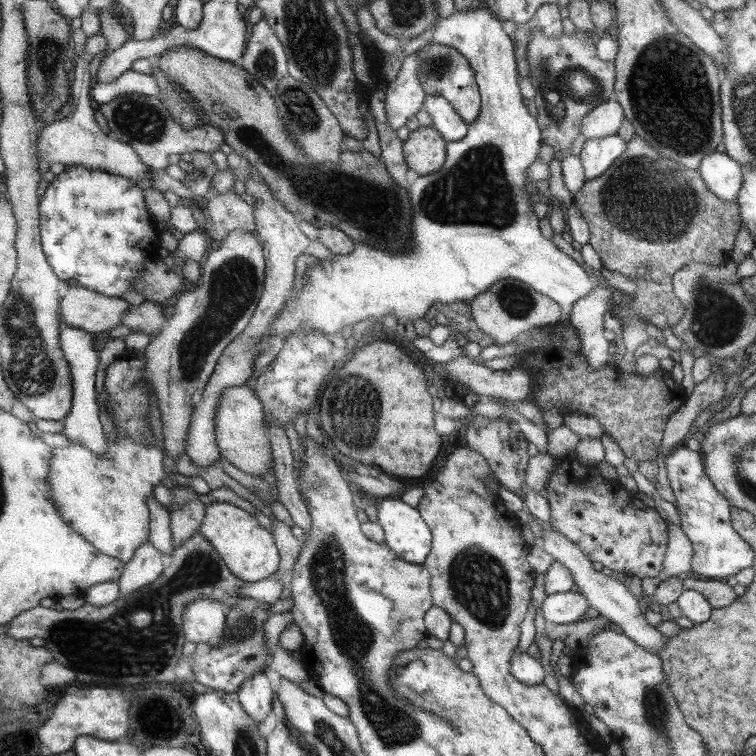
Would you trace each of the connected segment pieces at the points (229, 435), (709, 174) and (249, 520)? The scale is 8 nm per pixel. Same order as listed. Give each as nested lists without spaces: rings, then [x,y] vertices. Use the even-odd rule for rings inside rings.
[[[243,385],[223,388],[213,417],[213,434],[219,456],[229,464],[252,477],[261,477],[271,467],[271,444],[268,442],[267,429],[263,426],[263,410],[260,399]]]
[[[708,152],[696,170],[713,196],[723,202],[736,202],[737,191],[741,188],[741,167],[726,152]]]
[[[211,502],[204,509],[204,520],[198,532],[212,544],[238,579],[259,582],[279,570],[280,556],[277,556],[276,544],[273,544],[271,534],[261,528],[249,512],[227,502]]]

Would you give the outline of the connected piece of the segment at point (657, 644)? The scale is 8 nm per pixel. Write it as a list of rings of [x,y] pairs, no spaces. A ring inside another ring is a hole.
[[[552,528],[542,530],[539,547],[545,553],[551,555],[559,564],[568,567],[574,578],[574,589],[587,599],[588,606],[597,610],[600,614],[599,616],[605,618],[608,622],[617,624],[622,630],[623,636],[628,635],[637,646],[649,652],[657,653],[660,648],[663,648],[667,638],[645,621],[645,617],[639,611],[637,600],[631,595],[627,587],[612,574],[605,571],[595,571],[591,567],[590,560],[581,553],[581,550]]]

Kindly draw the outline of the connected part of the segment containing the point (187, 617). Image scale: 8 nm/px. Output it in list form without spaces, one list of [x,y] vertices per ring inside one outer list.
[[[206,597],[199,598],[186,604],[182,620],[186,640],[216,646],[225,633],[225,605]]]

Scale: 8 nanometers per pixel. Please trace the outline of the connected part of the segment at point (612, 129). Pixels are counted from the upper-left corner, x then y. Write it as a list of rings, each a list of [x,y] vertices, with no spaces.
[[[614,98],[606,100],[584,117],[580,126],[581,134],[586,140],[615,135],[624,119],[622,106]]]

